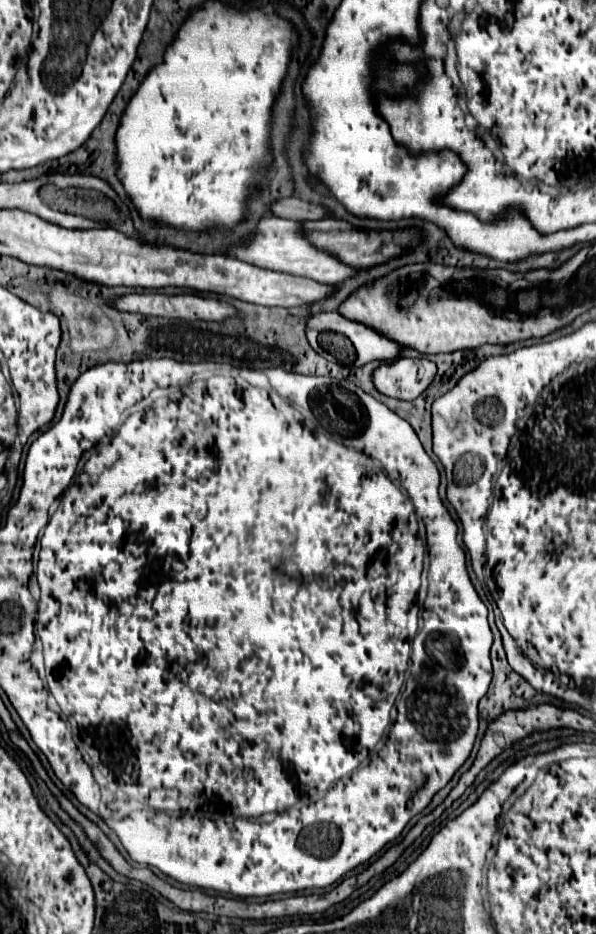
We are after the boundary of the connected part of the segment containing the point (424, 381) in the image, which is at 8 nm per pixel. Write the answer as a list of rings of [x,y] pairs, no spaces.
[[[401,357],[393,363],[381,365],[375,371],[373,381],[383,395],[413,401],[429,387],[435,373],[437,367],[429,359]]]

